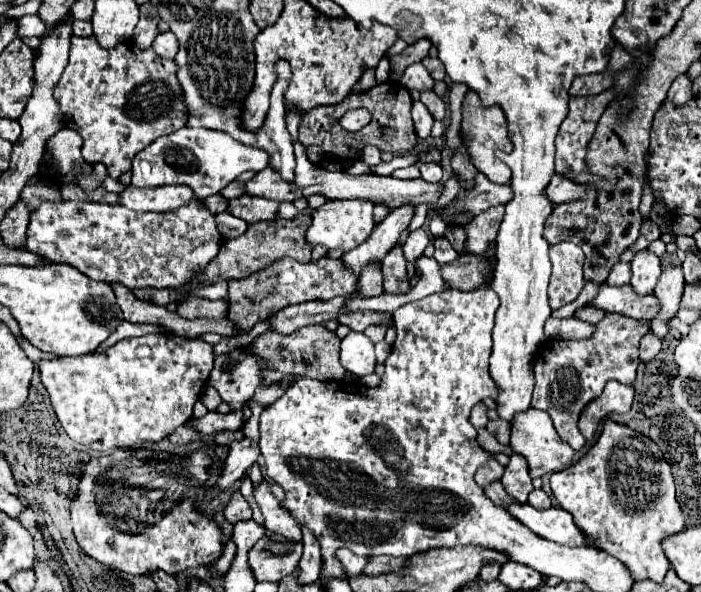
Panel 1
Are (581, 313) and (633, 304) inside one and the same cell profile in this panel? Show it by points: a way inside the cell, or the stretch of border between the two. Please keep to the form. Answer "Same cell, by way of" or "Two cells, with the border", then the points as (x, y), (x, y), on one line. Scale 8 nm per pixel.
Two cells, with the border (589, 304), (590, 306), (594, 306), (600, 310), (604, 310), (604, 312), (607, 313)

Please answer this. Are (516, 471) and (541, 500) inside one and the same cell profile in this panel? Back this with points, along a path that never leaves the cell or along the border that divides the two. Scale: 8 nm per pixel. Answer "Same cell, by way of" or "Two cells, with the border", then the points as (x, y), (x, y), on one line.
Two cells, with the border (527, 503), (530, 492), (532, 492), (533, 489)

